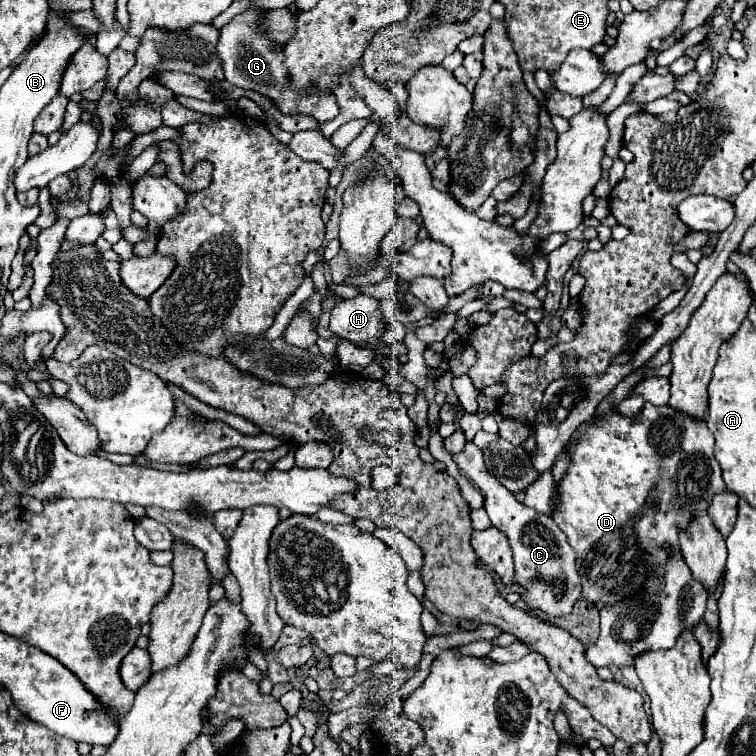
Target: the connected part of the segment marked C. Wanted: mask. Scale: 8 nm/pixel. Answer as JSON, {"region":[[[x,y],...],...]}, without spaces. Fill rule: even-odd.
{"region":[[[468,441],[464,451],[454,455],[452,459],[456,461],[460,473],[466,475],[484,493],[484,509],[492,525],[506,533],[514,553],[516,583],[520,583],[528,591],[528,595],[524,597],[526,603],[532,609],[540,609],[550,615],[568,615],[574,601],[580,597],[580,575],[576,569],[574,549],[570,547],[566,535],[552,521],[550,515],[542,515],[526,507],[512,493],[508,493],[508,489],[504,489],[504,485],[500,485],[500,481],[490,475],[484,463],[484,453],[472,441]]]}

